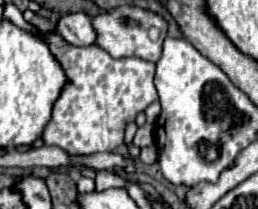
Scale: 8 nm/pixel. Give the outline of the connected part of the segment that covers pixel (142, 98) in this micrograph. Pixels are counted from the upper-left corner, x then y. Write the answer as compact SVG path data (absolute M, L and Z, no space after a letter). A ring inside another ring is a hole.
M45 34L41 38L49 44L53 56L59 60L69 78L59 102L55 102L51 122L43 132L45 146L59 146L69 154L113 152L119 144L123 144L127 122L135 120L137 112L157 100L153 84L155 64L137 56L111 58L99 46L77 48L63 42L59 34Z

